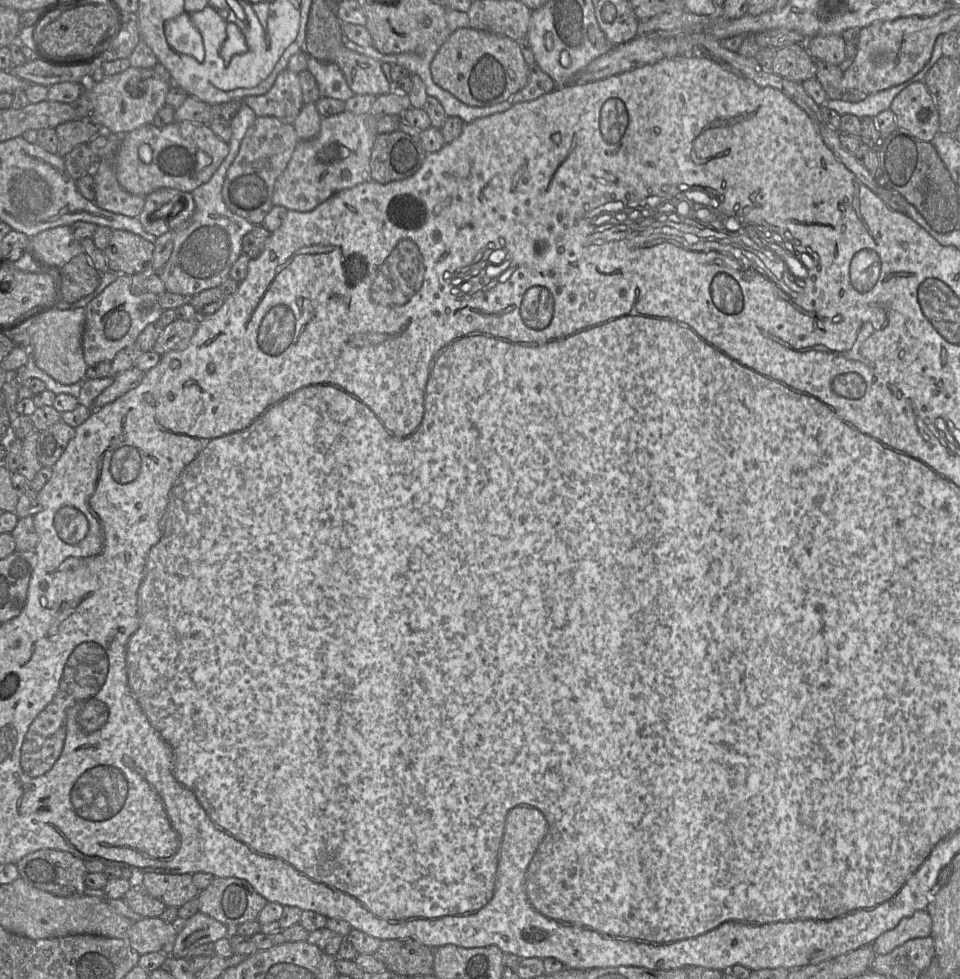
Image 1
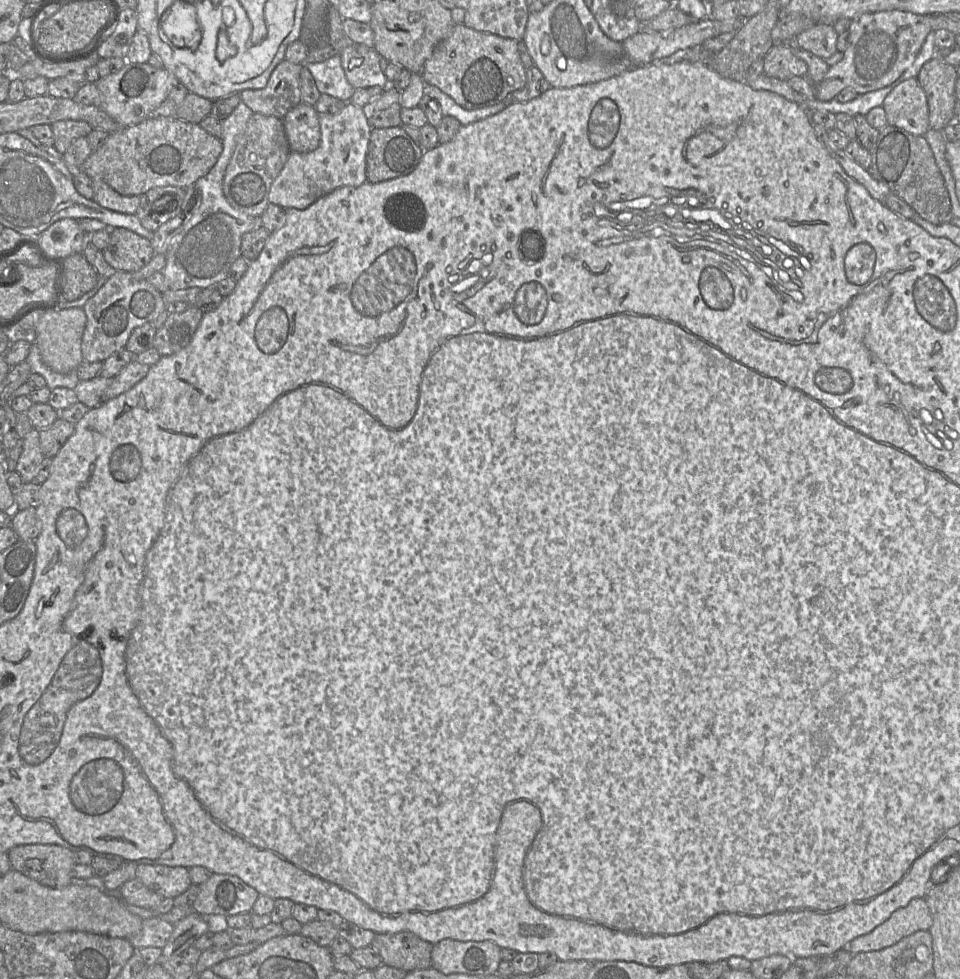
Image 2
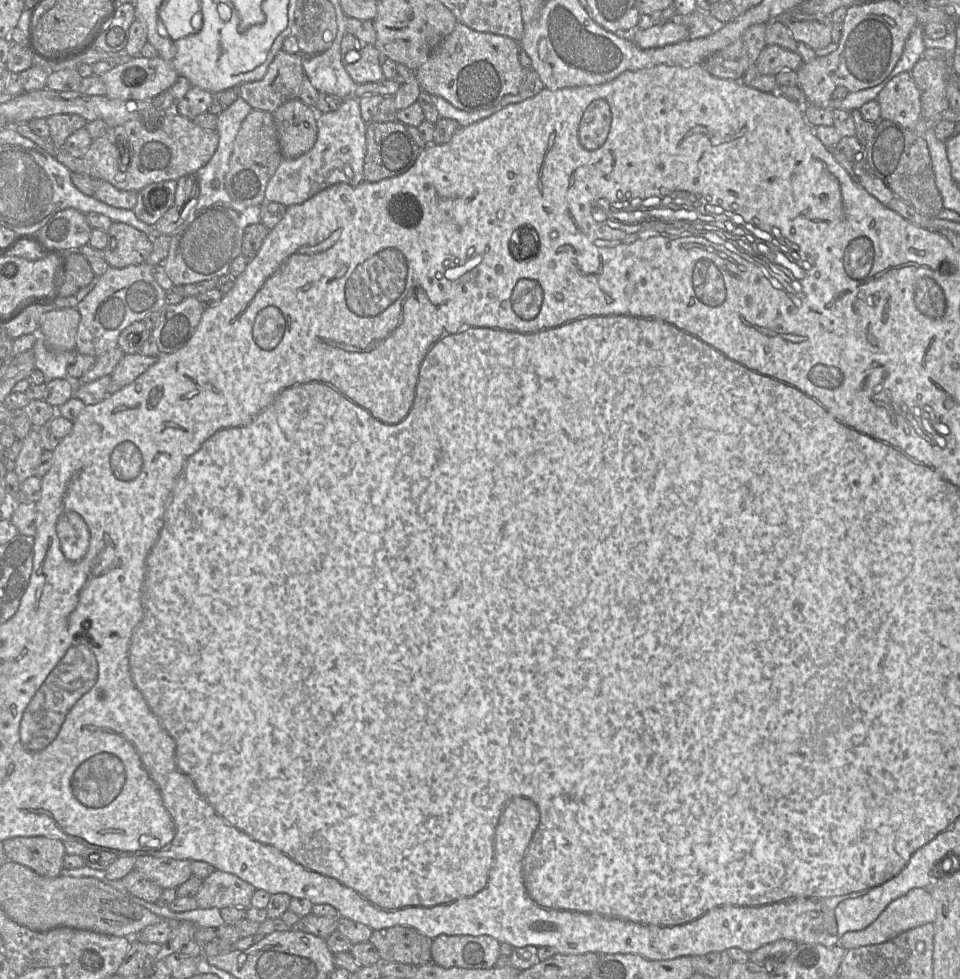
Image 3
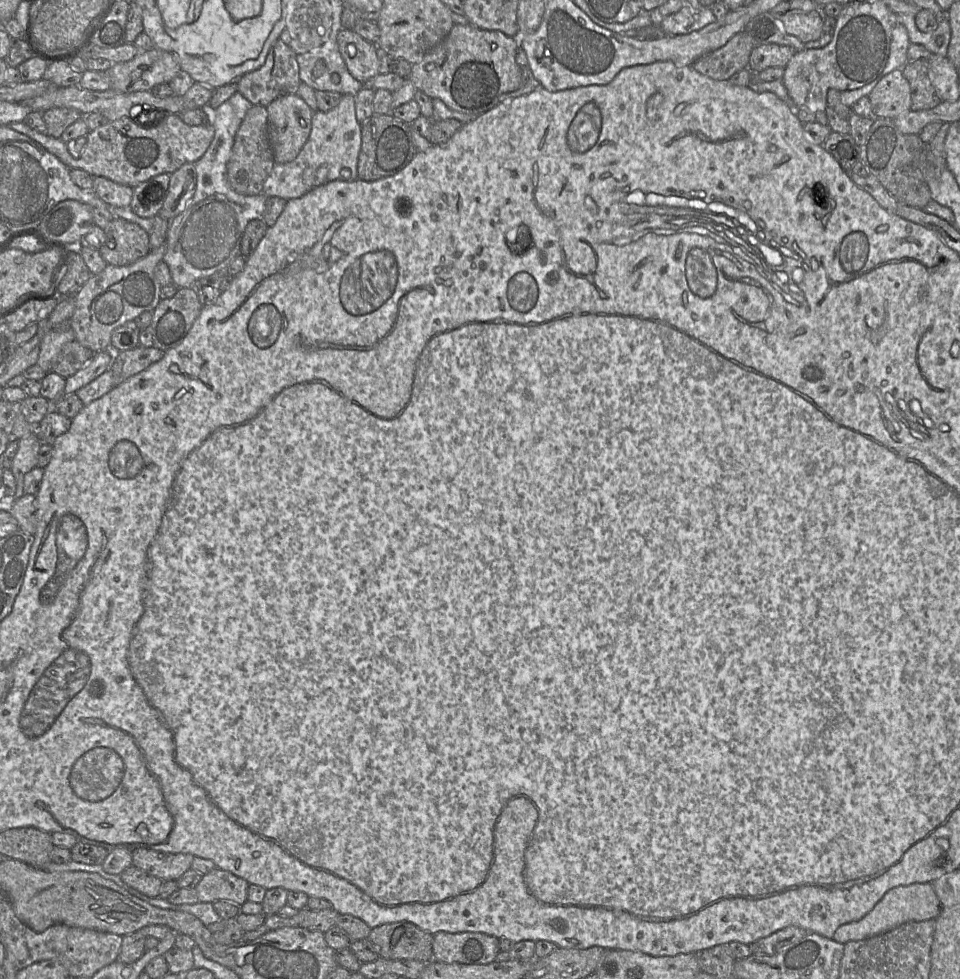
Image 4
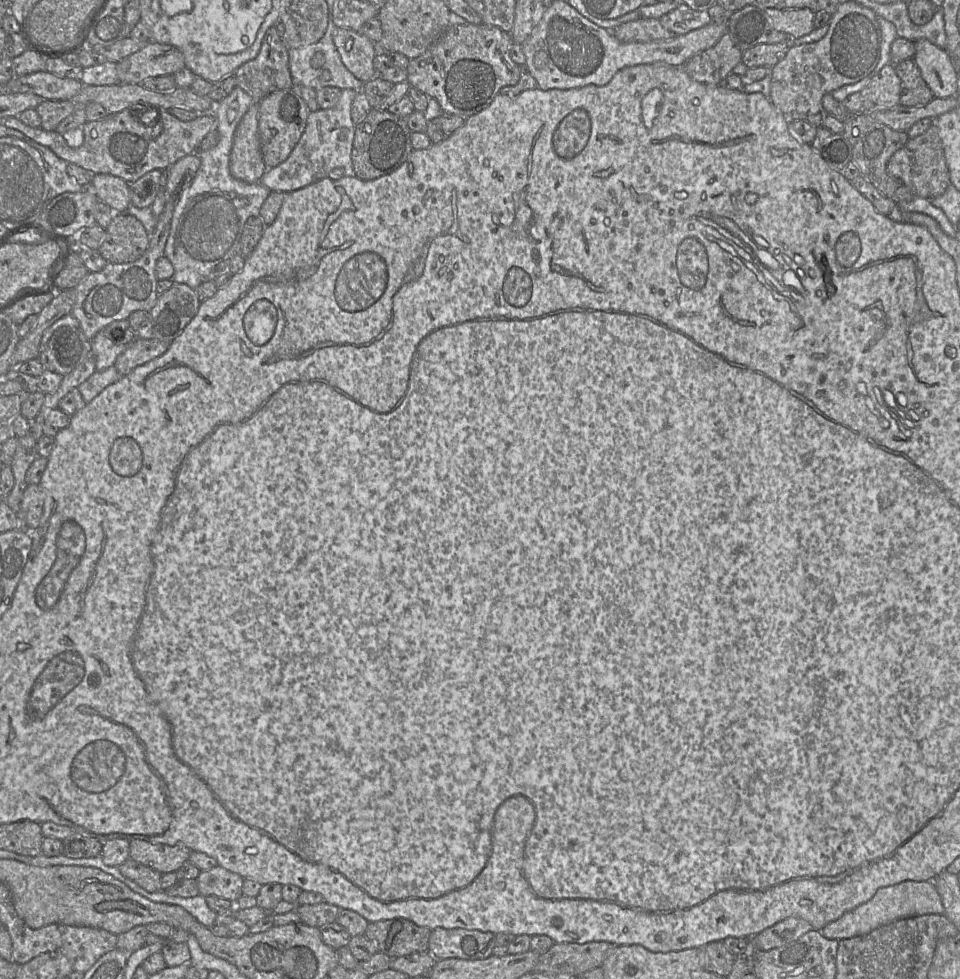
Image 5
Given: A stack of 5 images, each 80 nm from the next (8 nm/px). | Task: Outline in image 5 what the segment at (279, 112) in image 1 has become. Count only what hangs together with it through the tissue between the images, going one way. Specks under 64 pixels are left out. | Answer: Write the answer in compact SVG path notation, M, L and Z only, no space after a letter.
M271 26L257 56L241 65L234 73L236 85L256 103L270 93L294 86L289 69L289 51Z

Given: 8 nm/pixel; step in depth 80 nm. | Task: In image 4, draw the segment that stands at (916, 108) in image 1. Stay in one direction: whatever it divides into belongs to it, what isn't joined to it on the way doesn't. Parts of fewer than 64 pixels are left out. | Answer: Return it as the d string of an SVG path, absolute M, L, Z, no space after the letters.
M901 69L882 77L868 98L874 118L895 119L911 110L911 88Z

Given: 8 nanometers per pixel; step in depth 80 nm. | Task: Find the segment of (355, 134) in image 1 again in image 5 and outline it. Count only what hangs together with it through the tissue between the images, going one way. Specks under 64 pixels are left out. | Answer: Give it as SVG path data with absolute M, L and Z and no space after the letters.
M341 89L334 107L310 111L305 130L289 157L279 165L268 168L260 182L270 191L289 193L324 178L354 176L351 153L355 125L351 118L351 107L356 93L352 89Z

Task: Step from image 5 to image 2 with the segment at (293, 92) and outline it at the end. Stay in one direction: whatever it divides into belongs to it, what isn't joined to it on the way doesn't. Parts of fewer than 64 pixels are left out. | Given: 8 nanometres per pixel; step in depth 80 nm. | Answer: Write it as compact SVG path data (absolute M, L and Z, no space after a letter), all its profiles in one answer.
M299 103L282 119L291 152L308 153L320 143L319 114L315 107Z

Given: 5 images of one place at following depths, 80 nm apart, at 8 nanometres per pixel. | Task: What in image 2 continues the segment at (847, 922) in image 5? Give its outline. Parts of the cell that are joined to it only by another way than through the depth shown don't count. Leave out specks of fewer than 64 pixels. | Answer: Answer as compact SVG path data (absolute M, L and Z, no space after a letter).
M914 898L905 907L894 911L885 922L870 933L850 941L846 950L852 955L881 950L917 931L929 931L931 926L932 914L926 899Z

